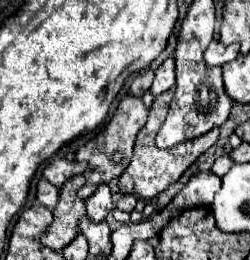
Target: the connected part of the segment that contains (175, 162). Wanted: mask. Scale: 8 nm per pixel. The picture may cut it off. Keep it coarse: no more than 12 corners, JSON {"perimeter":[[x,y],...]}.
{"perimeter":[[174,90],[160,94],[118,180],[122,194],[156,198],[216,140],[218,128],[158,150]]}

